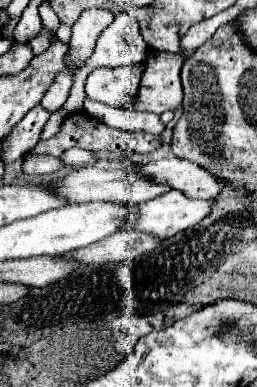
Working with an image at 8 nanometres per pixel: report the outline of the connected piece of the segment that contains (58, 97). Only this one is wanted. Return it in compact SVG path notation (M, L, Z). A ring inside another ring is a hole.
M70 71L60 73L60 75L56 77L56 81L52 83L52 87L46 91L46 95L42 97L40 105L42 105L44 109L48 109L50 113L56 111L56 109L60 109L60 107L66 103L66 99L68 99L68 93L70 93L70 87L72 87L72 77L74 77L74 75L72 75Z

